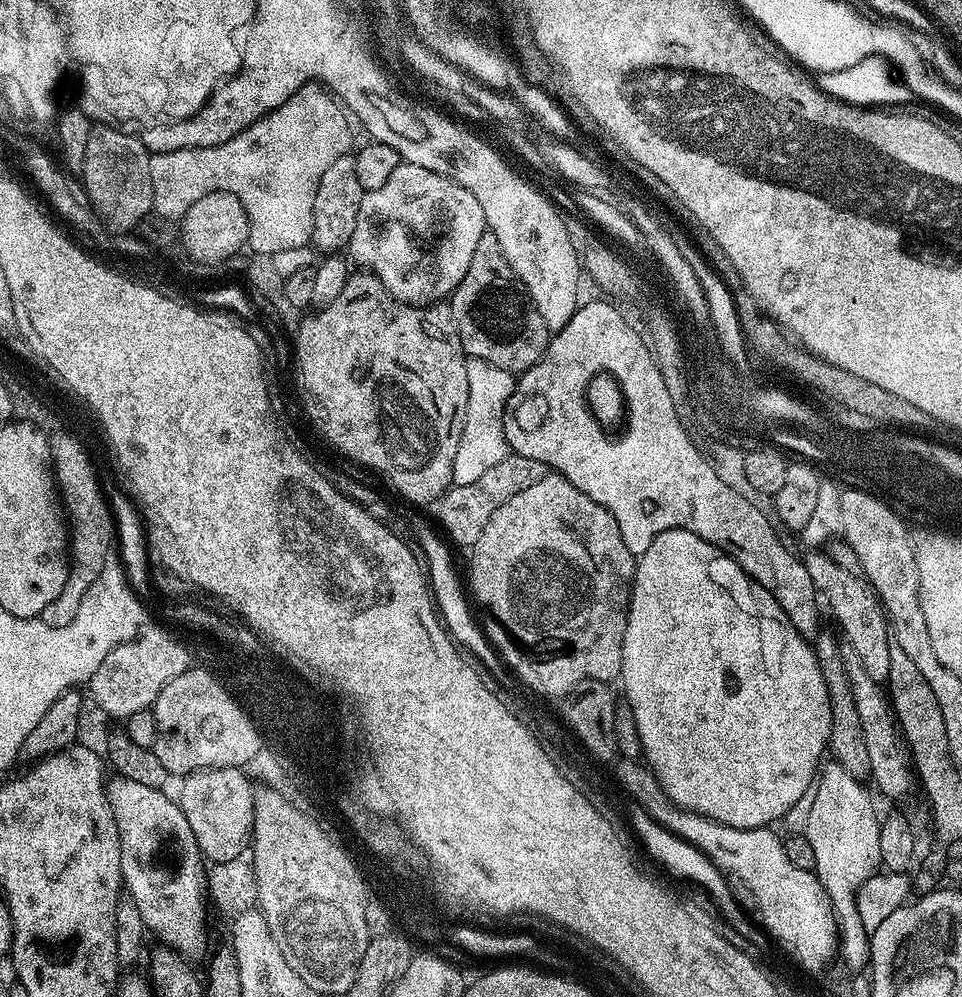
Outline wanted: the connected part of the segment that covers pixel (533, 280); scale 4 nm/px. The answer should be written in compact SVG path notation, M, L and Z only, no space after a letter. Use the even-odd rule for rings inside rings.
M520 186L520 190L482 190L478 200L482 200L487 231L498 238L506 262L510 262L538 314L542 314L542 322L546 322L549 333L560 332L578 307L576 287L580 284L582 269L573 259L572 248L557 216L532 189L524 186Z

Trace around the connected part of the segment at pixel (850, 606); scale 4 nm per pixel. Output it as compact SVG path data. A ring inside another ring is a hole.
M808 550L802 559L806 570L810 573L810 582L828 599L836 620L840 623L839 631L844 631L843 639L850 646L854 646L858 658L862 658L862 667L870 678L884 682L890 674L890 646L892 641L888 631L888 618L884 615L884 608L863 575L846 570L846 566L838 566L831 554L824 550Z

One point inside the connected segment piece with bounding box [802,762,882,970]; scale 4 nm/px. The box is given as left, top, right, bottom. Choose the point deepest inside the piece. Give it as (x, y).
(842, 833)

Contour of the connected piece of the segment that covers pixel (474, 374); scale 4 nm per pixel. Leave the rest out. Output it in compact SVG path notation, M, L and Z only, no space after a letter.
M466 359L466 386L468 387L468 413L466 426L462 426L460 449L454 458L452 484L467 486L482 478L486 470L498 466L502 458L510 455L506 434L504 433L504 411L508 399L516 389L517 377L511 372L502 370L498 366L490 366L490 362Z

